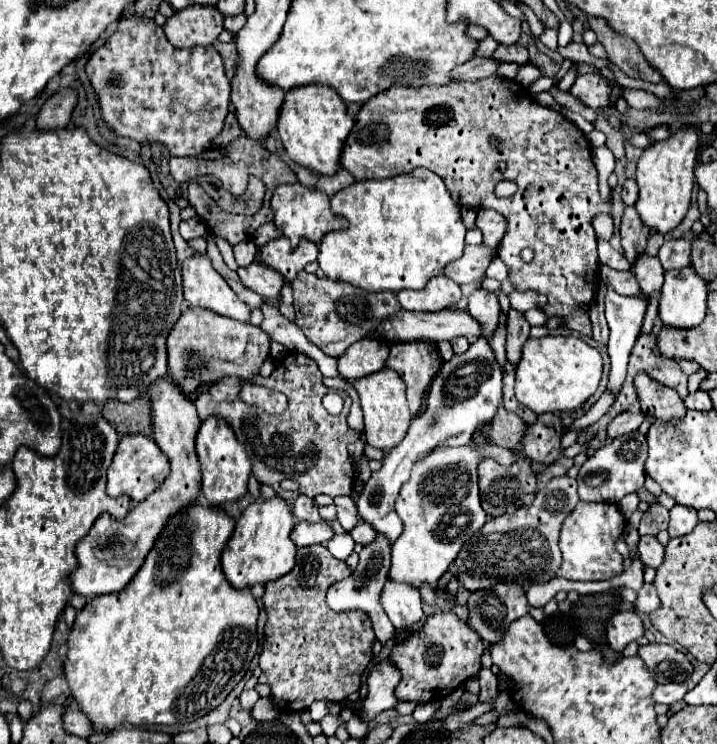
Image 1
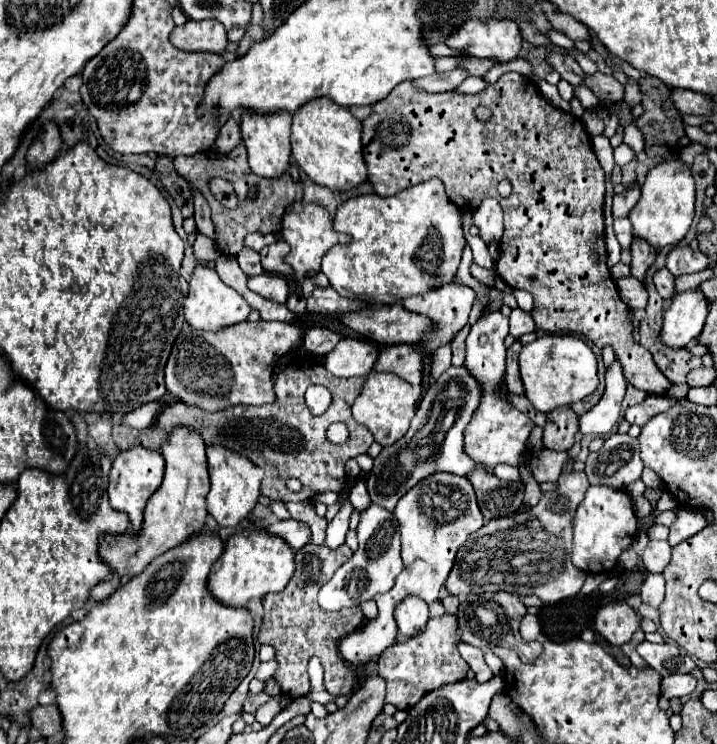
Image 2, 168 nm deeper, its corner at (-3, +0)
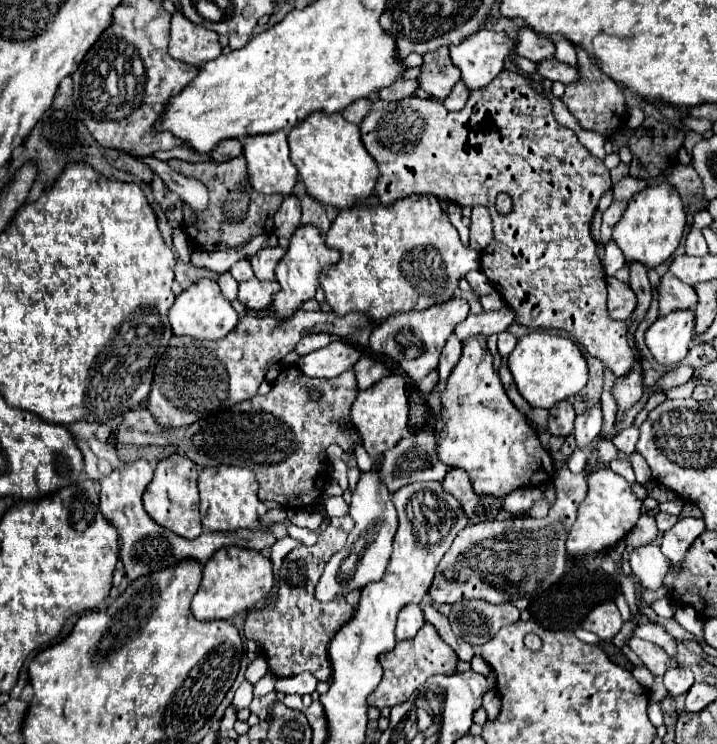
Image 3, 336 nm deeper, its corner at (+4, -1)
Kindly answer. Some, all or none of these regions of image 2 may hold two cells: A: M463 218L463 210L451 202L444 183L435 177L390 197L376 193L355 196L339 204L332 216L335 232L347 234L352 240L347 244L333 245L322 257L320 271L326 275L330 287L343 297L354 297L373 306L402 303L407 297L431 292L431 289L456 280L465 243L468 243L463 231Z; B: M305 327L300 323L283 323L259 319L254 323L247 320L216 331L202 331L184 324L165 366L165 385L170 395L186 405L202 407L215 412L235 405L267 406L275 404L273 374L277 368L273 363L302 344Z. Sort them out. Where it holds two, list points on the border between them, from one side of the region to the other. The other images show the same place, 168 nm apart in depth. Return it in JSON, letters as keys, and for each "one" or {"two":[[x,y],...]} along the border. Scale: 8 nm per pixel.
{"A":"one","B":"one"}

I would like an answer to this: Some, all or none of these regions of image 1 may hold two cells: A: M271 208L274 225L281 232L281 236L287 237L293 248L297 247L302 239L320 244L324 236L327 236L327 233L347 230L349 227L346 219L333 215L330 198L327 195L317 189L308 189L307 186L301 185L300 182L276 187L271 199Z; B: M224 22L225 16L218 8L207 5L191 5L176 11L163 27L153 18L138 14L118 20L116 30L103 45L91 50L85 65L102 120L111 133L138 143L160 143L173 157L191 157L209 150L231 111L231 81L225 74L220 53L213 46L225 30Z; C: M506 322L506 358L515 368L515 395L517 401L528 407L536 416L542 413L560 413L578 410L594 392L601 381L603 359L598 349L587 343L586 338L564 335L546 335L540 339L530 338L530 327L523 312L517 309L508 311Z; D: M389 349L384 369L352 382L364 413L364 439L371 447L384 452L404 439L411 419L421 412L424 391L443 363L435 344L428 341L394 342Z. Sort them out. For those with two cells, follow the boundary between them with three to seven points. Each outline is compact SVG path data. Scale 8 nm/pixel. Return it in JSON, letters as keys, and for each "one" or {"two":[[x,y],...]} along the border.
{"A":"one","B":{"two":[[163,27],[165,36],[179,48],[195,45],[212,45]]},"C":{"two":[[529,338],[521,348],[521,354],[515,368]]},"D":{"two":[[386,367],[391,368],[403,382],[406,389],[408,408],[412,416]]}}

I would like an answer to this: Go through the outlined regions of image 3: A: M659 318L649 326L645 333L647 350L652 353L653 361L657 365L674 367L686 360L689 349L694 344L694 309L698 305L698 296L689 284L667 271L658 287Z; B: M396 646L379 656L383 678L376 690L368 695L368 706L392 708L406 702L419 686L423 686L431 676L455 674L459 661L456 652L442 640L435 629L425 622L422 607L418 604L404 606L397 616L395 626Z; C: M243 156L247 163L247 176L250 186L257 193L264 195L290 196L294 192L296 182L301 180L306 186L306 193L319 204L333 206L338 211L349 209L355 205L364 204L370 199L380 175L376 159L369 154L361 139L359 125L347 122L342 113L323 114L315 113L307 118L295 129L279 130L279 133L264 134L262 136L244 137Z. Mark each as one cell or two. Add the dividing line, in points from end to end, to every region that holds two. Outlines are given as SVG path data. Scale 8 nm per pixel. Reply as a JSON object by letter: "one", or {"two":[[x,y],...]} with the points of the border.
{"A":{"two":[[692,310],[676,309],[659,317]]},"B":{"two":[[427,623],[409,639],[397,641]]},"C":{"two":[[288,130],[286,141],[289,149],[289,158],[299,179]]}}

